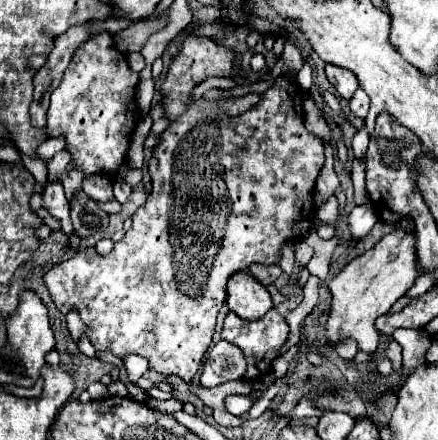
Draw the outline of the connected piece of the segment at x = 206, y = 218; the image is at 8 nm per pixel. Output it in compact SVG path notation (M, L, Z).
M187 37L183 41L183 47L177 53L177 57L173 59L173 63L171 63L171 67L167 71L165 83L161 87L161 93L165 95L165 117L171 119L171 125L163 131L161 143L153 149L153 159L149 163L153 189L151 189L149 199L145 201L145 205L141 205L135 211L135 215L131 217L133 219L133 227L127 231L127 235L121 241L115 243L115 247L113 247L113 251L109 255L99 255L95 251L95 247L81 247L71 259L53 265L43 275L43 283L47 285L55 307L63 315L67 315L71 309L75 309L79 313L81 321L87 325L85 335L93 343L97 353L111 351L119 359L123 359L125 355L131 355L131 353L133 355L141 355L141 357L145 357L149 361L149 369L151 371L155 371L159 375L171 375L173 373L173 375L181 377L187 383L199 371L201 359L203 359L205 351L211 345L211 339L213 339L213 333L215 333L217 313L225 305L225 281L227 281L227 277L231 273L247 271L249 265L253 265L253 263L261 263L261 265L277 263L279 261L279 247L285 241L297 241L297 237L311 227L311 223L315 219L315 213L313 213L313 195L309 197L309 193L313 193L315 181L317 181L317 177L321 173L321 167L325 163L321 139L311 135L305 129L305 125L303 125L303 95L301 95L299 87L295 83L291 83L289 79L285 79L285 77L277 77L273 87L269 87L263 93L261 101L253 109L249 109L249 111L245 111L245 113L241 113L237 117L229 117L223 111L219 111L217 105L221 101L225 101L225 99L217 99L217 101L209 101L209 103L193 103L193 105L187 103L191 91L201 81L205 81L209 77L229 77L229 75L233 75L235 73L235 57L237 57L235 51L217 45L215 41L211 41L207 37Z

